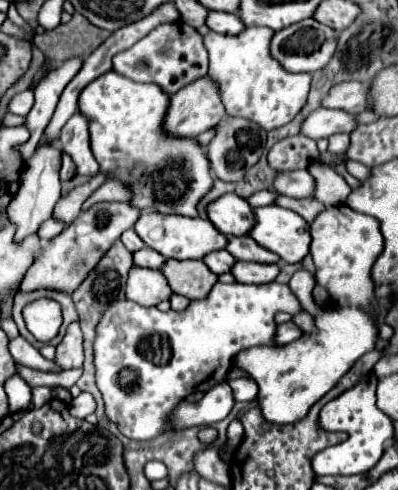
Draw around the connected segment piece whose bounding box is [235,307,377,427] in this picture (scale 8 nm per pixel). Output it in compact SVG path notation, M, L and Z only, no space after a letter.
M347 307L347 309L323 309L321 315L315 319L315 327L317 333L313 337L303 335L301 339L289 343L289 345L281 345L275 351L271 351L271 347L253 347L251 351L241 351L235 357L235 365L241 367L243 371L247 371L257 383L259 383L259 407L263 413L263 419L271 425L291 425L297 423L301 419L305 419L305 415L309 413L309 409L315 405L315 401L319 401L331 387L335 387L335 383L353 367L353 363L365 355L367 351L371 351L375 347L375 339L377 339L377 325L373 323L373 319L367 313L361 313L355 307Z

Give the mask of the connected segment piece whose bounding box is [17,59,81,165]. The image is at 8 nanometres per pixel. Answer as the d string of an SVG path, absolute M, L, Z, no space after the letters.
M69 59L67 63L61 63L59 67L55 67L53 71L49 71L39 85L35 87L35 105L27 115L27 129L31 131L31 137L27 143L23 143L23 147L17 147L17 153L21 157L21 163L25 165L25 161L31 159L31 155L37 149L37 143L43 135L43 129L47 127L47 123L51 121L51 115L59 103L59 97L63 93L63 89L67 87L67 83L75 77L75 73L81 69L81 59Z

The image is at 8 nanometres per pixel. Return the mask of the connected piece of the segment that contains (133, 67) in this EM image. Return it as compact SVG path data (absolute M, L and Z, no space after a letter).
M163 23L127 51L117 53L113 57L113 71L139 83L157 83L173 95L195 77L207 73L207 49L203 47L203 37L187 23Z

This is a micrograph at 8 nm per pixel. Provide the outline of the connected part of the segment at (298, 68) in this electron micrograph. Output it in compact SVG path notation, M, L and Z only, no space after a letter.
M303 19L283 31L277 31L271 39L271 55L275 55L275 59L279 59L279 63L283 63L283 67L291 73L313 73L323 69L331 57L335 55L337 49L337 31L333 31L331 27L323 27L323 23L319 23L317 19Z

